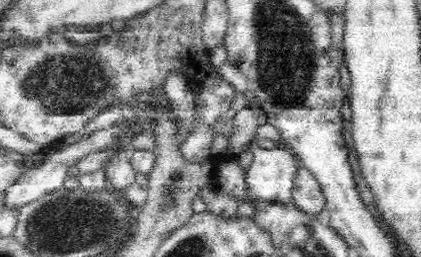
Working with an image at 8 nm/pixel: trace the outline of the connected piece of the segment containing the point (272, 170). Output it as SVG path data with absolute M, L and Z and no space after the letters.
M282 145L278 149L256 149L254 161L246 171L248 199L290 205L300 165L300 159Z

